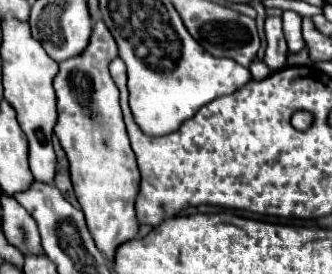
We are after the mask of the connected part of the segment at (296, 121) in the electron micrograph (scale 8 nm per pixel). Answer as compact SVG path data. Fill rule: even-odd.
M297 111L293 115L293 125L297 125L297 129L309 129L313 123L313 115L309 111Z

